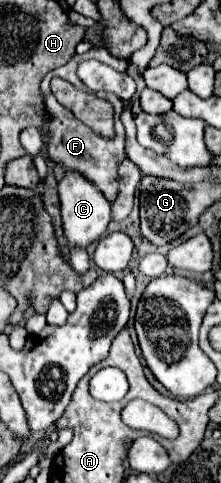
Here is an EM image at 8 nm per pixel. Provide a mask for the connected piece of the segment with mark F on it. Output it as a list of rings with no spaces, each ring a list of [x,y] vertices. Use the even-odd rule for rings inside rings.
[[[100,46],[100,48],[92,48],[88,54],[74,56],[68,64],[64,64],[64,66],[60,66],[60,68],[56,68],[56,70],[52,70],[52,72],[46,74],[46,78],[42,80],[42,94],[44,94],[46,108],[48,108],[50,116],[52,116],[52,122],[50,122],[50,128],[48,128],[48,130],[50,130],[50,132],[48,132],[48,136],[50,136],[50,138],[48,138],[48,154],[50,154],[50,158],[52,158],[56,164],[64,166],[66,170],[78,170],[82,176],[86,176],[90,182],[94,182],[94,184],[102,190],[102,194],[104,194],[108,200],[114,200],[114,198],[116,198],[116,192],[118,192],[118,164],[120,164],[122,160],[126,160],[126,156],[124,156],[124,128],[122,128],[122,122],[120,122],[120,114],[122,114],[122,108],[124,108],[122,100],[120,100],[118,96],[114,96],[114,94],[108,94],[108,92],[94,92],[96,96],[108,100],[108,102],[112,104],[112,108],[114,108],[114,136],[112,136],[112,138],[104,138],[104,136],[92,132],[92,128],[84,126],[68,108],[60,106],[60,102],[58,102],[58,100],[54,98],[54,94],[50,92],[50,80],[58,76],[58,78],[62,78],[62,80],[68,80],[72,86],[80,88],[82,92],[88,92],[88,94],[90,94],[92,90],[90,90],[90,88],[78,78],[78,74],[76,74],[78,64],[80,64],[82,60],[88,60],[88,58],[100,60],[100,62],[104,62],[104,64],[108,64],[108,66],[120,70],[120,72],[126,72],[126,68],[128,68],[128,60],[116,58],[108,48]]]

